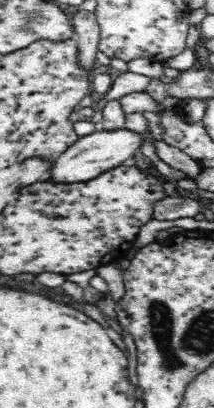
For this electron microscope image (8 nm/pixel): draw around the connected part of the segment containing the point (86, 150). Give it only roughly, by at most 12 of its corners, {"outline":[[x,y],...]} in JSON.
{"outline":[[125,127],[80,137],[48,178],[82,183],[130,162],[144,135]]}

